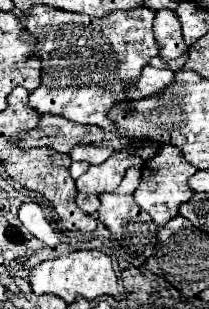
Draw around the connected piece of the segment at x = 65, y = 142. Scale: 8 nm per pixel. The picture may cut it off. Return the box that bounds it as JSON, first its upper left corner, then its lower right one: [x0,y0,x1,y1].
[19,114,103,154]

